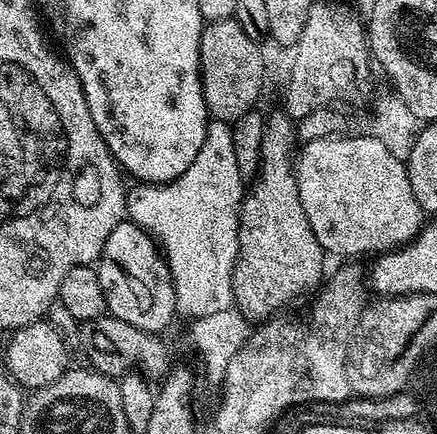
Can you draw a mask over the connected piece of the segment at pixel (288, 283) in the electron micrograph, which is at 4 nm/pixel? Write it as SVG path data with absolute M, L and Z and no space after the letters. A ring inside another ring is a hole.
M283 111L267 114L260 171L240 202L238 259L232 286L234 308L249 323L267 321L277 311L283 310L280 309L283 305L298 300L303 293L311 294L326 277L326 254L318 239L314 239L314 231L310 231L310 219L306 219L306 211L302 211L296 182L293 157L298 141L296 145L295 127L294 121Z

